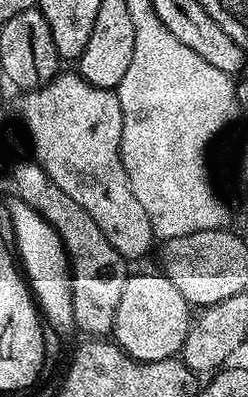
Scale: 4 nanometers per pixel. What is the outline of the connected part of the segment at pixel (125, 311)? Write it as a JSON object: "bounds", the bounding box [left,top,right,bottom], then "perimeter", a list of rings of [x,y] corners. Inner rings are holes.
{"bounds":[111,272,194,362],"perimeter":[[[162,272],[156,274],[129,273],[122,287],[122,300],[118,303],[118,312],[114,312],[114,324],[111,337],[129,358],[139,362],[153,362],[177,357],[186,344],[186,336],[194,321],[193,307],[170,284]]]}

